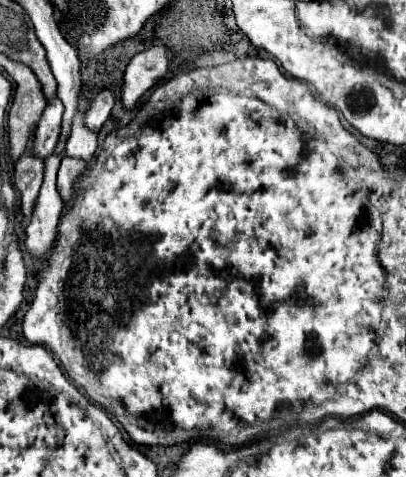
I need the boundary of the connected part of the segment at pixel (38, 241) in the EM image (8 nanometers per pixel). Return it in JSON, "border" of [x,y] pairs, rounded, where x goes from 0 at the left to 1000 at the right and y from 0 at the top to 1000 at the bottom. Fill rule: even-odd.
{"border":[[[143,317],[108,338],[108,384],[84,430],[79,459],[64,476],[64,518],[84,539],[108,539],[138,501],[138,472],[158,434],[158,421],[138,396],[138,358],[153,329],[158,317]]]}

